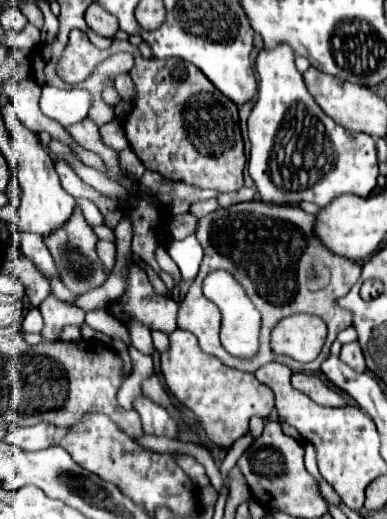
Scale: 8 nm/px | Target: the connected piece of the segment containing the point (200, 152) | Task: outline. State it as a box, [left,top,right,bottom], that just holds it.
[57,29,245,193]

